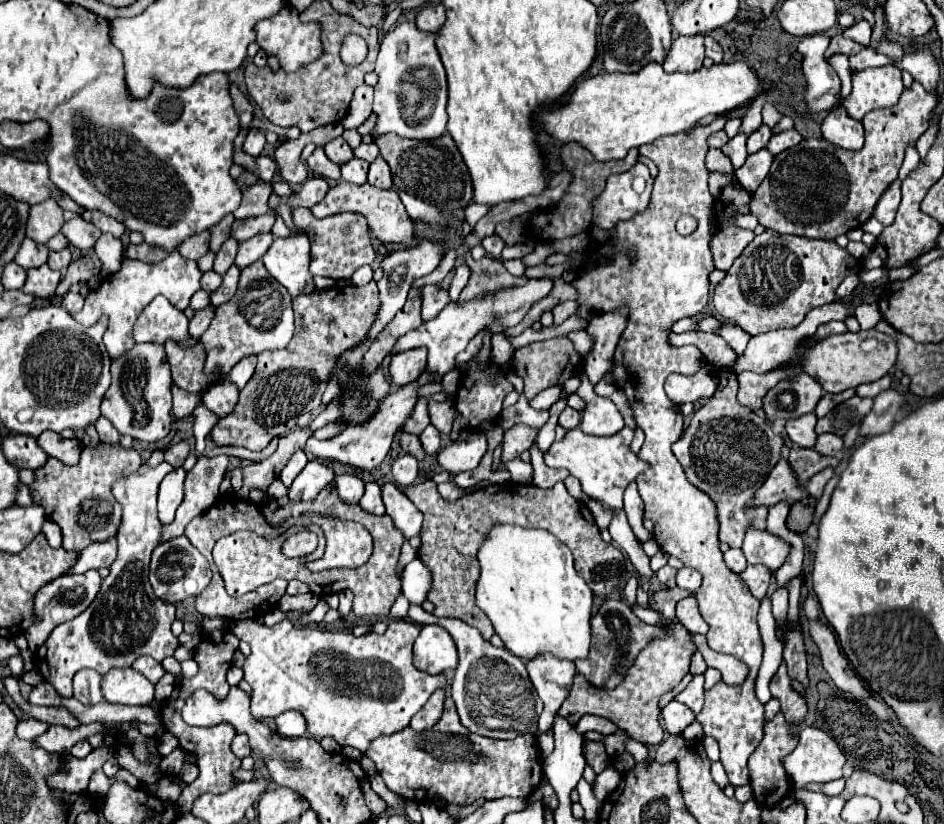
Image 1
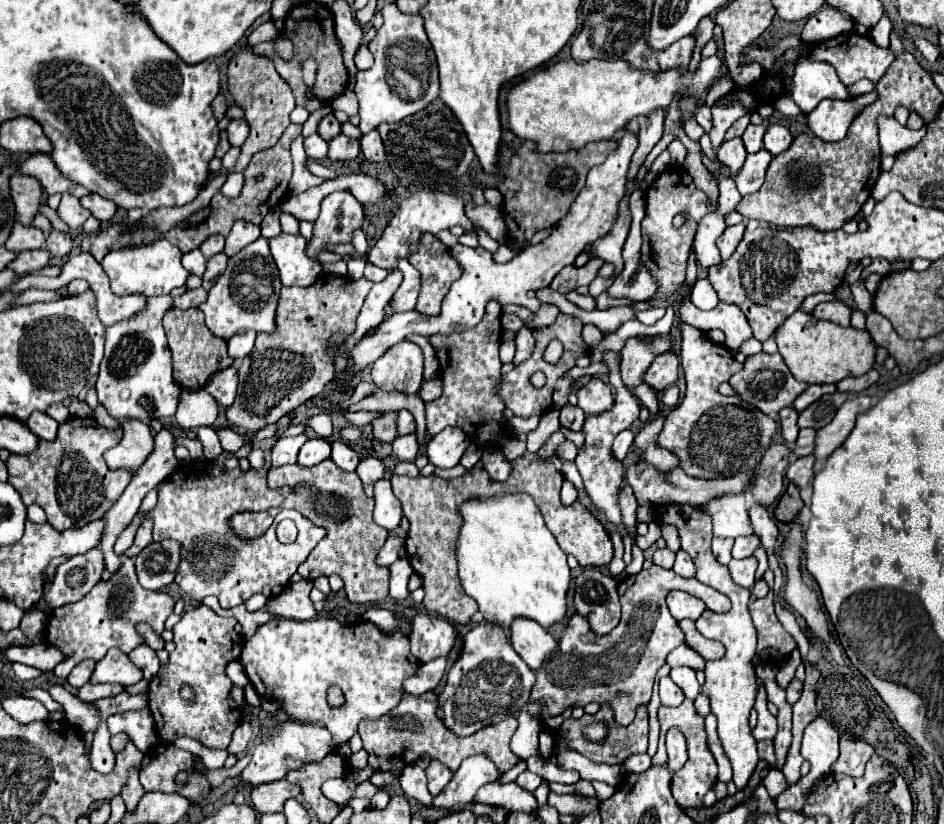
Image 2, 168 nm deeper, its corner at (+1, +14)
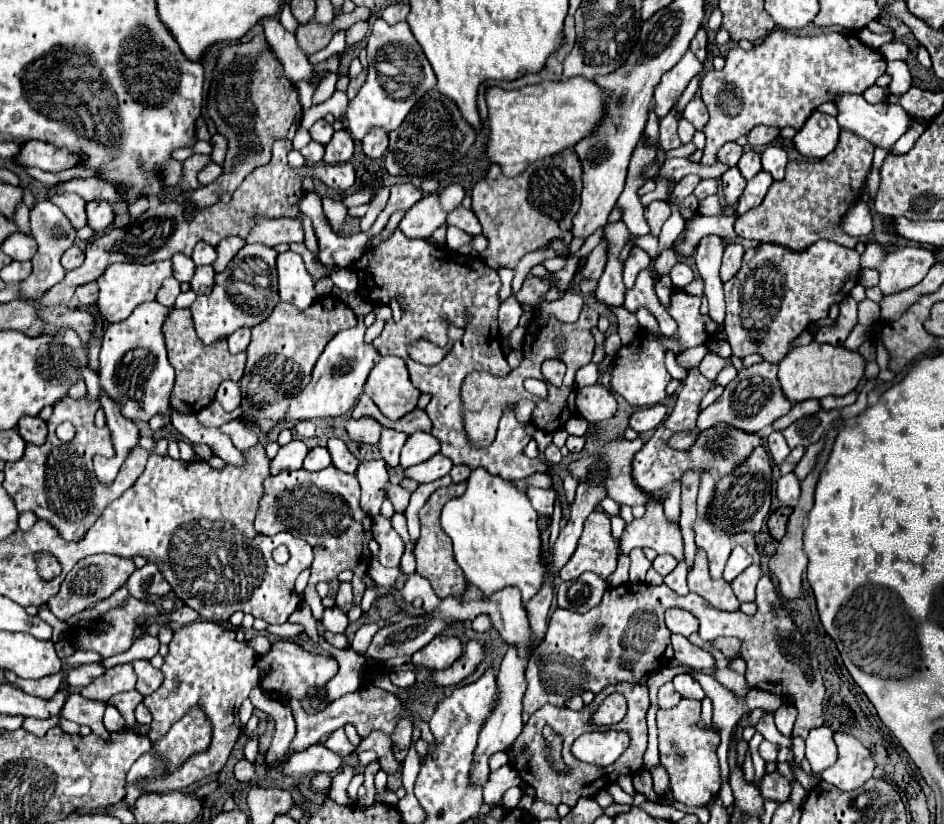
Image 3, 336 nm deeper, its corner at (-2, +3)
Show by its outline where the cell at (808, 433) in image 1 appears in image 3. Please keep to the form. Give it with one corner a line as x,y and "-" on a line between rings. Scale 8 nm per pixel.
773,431
769,435
767,443
769,443
769,451
771,451
771,457
773,457
773,463
781,465
787,459
787,455
791,453
791,449
789,449
785,437
783,437
783,431

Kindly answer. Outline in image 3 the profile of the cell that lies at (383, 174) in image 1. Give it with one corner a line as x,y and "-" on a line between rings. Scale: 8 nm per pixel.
369,131
363,139
363,153
369,159
381,159
387,151
387,133
385,131

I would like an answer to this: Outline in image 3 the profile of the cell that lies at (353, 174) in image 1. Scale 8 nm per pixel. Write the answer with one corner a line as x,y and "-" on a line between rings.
337,131
333,135
333,139
325,145
325,157
323,157
323,161
327,165
347,163
347,161
351,161
353,151
355,151
355,145
353,145
351,135
347,131

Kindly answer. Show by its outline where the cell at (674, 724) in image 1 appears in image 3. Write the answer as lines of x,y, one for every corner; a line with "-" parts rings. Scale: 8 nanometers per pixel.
665,683
665,685
659,689
659,707
661,707
661,709
671,709
671,707
675,707
679,701
681,701
681,695
677,695
673,683

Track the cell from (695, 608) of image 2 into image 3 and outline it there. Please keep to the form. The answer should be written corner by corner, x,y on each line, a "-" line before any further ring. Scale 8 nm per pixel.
677,607
665,611
665,623
671,629
671,633
681,633
685,637
699,631
699,619
693,617
689,611

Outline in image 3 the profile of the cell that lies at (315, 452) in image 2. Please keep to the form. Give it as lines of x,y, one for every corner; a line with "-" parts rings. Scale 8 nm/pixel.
315,447
315,449
311,449
307,453
303,469
307,469
307,471
321,471
321,469
325,469
329,465
331,465
331,455
329,455
327,447

